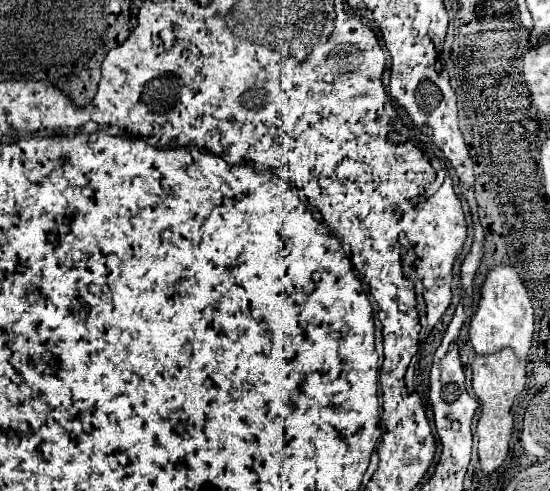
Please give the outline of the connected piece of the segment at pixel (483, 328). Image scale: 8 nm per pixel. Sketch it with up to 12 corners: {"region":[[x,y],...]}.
{"region":[[498,265],[470,321],[478,355],[524,361],[534,305],[514,267]]}

